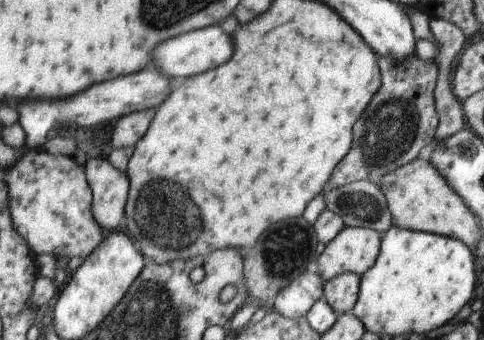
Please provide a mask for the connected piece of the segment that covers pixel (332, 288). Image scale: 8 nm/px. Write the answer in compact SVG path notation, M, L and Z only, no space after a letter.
M345 272L324 282L323 296L336 314L350 313L359 295L359 274Z

